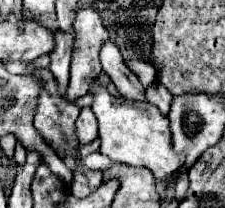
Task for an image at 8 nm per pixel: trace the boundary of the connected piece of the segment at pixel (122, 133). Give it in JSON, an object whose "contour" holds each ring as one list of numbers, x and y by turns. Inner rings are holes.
{"contour":[[91,85,95,89,93,113,99,121,99,137,101,137,101,153,123,165,137,165,151,169,155,179,173,179,185,165,183,153,175,153,171,149,171,131,169,121,159,109,151,103,137,103,127,99,115,99,109,95,105,87]]}

